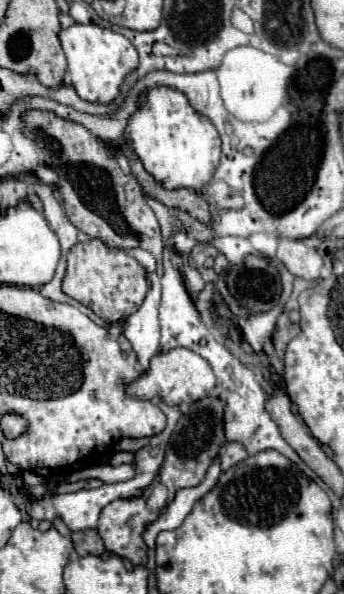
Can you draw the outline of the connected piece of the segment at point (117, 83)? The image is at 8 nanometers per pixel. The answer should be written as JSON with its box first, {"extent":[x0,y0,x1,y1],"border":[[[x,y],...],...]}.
{"extent":[60,24,138,104],"border":[[[72,24],[68,30],[60,32],[60,42],[68,58],[70,82],[76,88],[78,96],[86,102],[98,104],[114,102],[120,94],[124,78],[138,68],[136,48],[128,42],[128,38],[108,28],[100,28],[96,24]]]}

